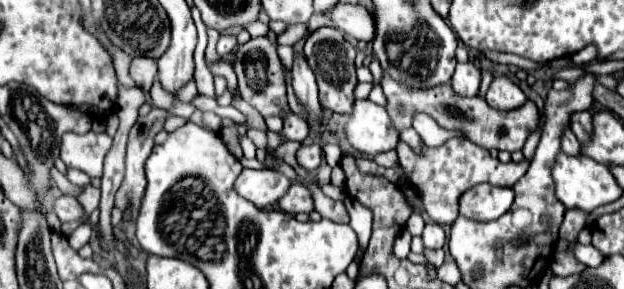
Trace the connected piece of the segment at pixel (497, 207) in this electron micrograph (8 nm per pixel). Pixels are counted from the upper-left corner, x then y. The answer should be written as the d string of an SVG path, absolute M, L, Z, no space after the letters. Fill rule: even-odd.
M478 184L470 188L470 192L462 194L458 202L460 216L478 222L492 222L498 220L504 212L510 210L514 202L512 188L498 188L490 184Z

